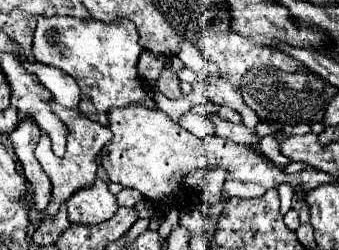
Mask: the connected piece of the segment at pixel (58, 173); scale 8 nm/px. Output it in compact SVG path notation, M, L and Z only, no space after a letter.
M54 99L48 101L50 109L54 115L58 115L66 127L68 127L68 143L66 143L66 155L64 157L56 157L52 153L52 143L48 143L48 137L42 133L40 141L38 141L38 147L36 147L36 159L40 161L42 169L46 171L46 175L50 177L52 181L52 199L56 203L64 203L74 191L78 191L80 187L86 187L90 185L94 179L96 179L96 155L100 153L100 149L112 139L112 133L108 127L96 123L96 121L90 121L90 119L84 119L84 115L80 115L80 111L70 111L70 109L64 109L60 107Z

